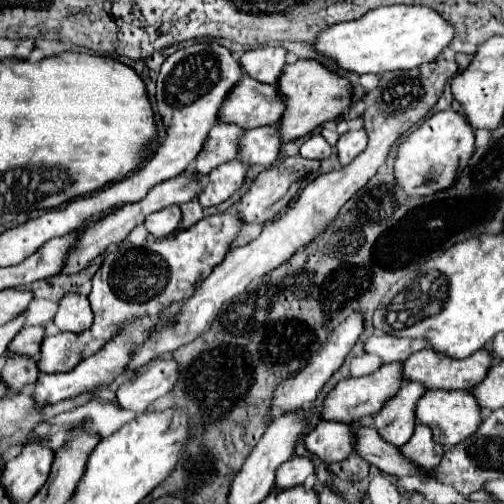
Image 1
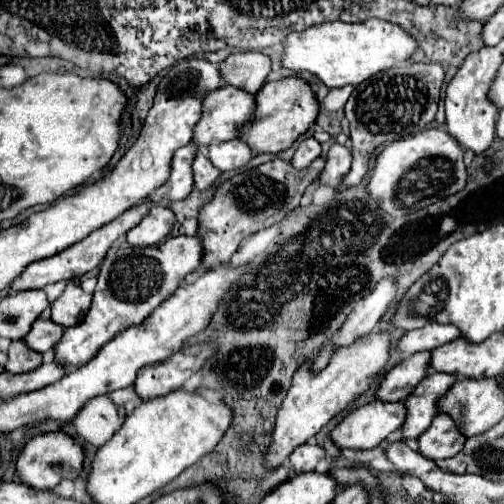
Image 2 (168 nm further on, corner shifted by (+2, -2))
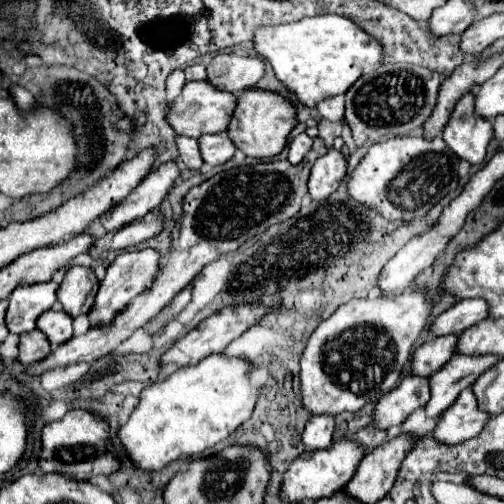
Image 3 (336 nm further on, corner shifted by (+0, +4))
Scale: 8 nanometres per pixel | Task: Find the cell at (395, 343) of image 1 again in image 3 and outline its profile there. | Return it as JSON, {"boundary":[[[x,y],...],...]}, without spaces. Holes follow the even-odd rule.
{"boundary":[[[466,298],[454,304],[450,310],[440,314],[432,324],[432,330],[438,336],[462,334],[466,328],[488,318],[488,304],[484,298]]]}

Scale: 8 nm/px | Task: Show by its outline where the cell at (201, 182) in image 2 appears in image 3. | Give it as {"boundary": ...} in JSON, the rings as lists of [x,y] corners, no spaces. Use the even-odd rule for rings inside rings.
{"boundary":[[[176,136],[176,146],[178,146],[178,158],[186,168],[198,170],[204,162],[200,158],[200,150],[198,150],[198,142],[196,138],[188,138],[188,136]]]}

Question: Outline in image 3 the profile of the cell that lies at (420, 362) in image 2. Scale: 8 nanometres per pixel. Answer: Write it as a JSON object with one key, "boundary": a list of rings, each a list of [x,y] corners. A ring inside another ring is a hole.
{"boundary":[[[438,336],[416,348],[412,358],[412,374],[432,376],[456,354],[458,336]]]}

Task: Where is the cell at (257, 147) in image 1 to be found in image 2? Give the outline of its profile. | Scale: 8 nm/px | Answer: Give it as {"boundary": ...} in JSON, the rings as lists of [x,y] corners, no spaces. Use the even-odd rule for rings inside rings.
{"boundary":[[[236,138],[236,140],[212,144],[208,148],[208,158],[216,168],[226,172],[226,170],[238,170],[246,166],[254,158],[254,152],[250,150],[250,146],[246,146],[246,142]]]}

